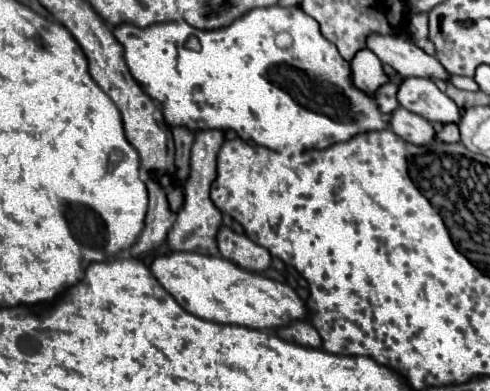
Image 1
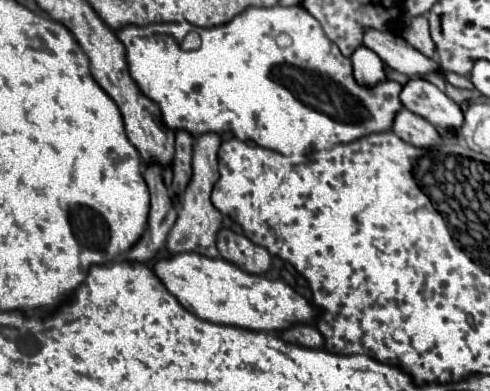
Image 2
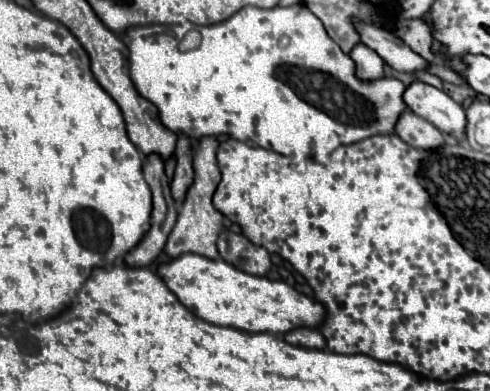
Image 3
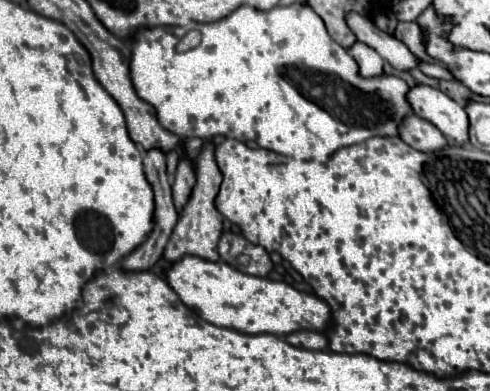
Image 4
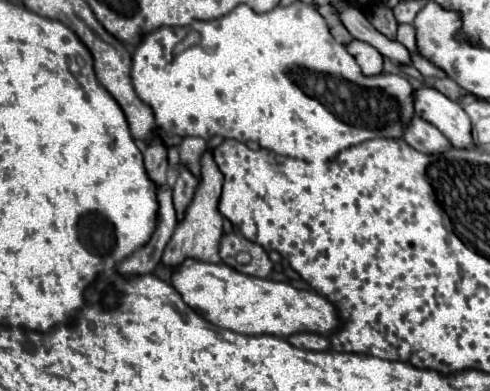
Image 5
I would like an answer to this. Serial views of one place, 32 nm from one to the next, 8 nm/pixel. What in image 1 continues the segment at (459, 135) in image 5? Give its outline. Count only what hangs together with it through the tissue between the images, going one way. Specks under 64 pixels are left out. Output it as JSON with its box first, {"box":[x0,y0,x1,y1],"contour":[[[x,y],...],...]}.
{"box":[398,78,460,124],"contour":[[[404,78],[398,84],[398,104],[432,124],[460,122],[458,106],[430,78]]]}

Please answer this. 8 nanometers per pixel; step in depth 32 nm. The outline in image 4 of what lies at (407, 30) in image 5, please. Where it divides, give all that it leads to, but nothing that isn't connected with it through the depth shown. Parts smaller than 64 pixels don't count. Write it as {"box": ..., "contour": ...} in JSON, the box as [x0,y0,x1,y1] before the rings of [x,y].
{"box":[394,22,432,62],"contour":[[[398,22],[394,36],[398,40],[402,40],[420,60],[432,62],[432,56],[428,56],[428,52],[424,52],[424,28],[420,28],[420,24],[416,24],[416,22]]]}

